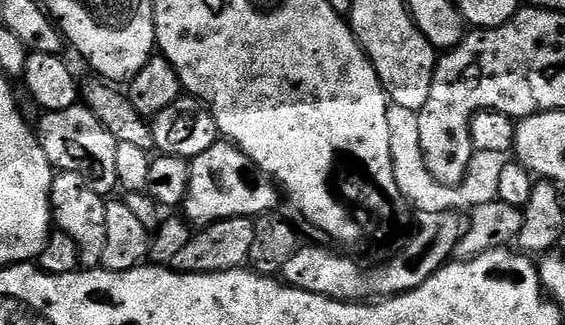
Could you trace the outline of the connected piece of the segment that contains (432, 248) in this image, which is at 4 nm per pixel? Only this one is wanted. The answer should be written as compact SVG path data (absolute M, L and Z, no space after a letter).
M447 211L441 215L421 215L419 219L421 228L417 232L416 230L412 232L413 240L402 249L401 255L394 257L393 268L390 269L389 275L381 267L361 271L356 258L340 259L325 247L301 245L281 268L280 278L291 287L314 291L317 295L328 295L331 299L342 301L361 301L366 297L384 296L394 289L418 287L423 285L423 281L427 281L429 275L450 262L463 230L462 220L459 221L456 217L458 216L453 211Z

